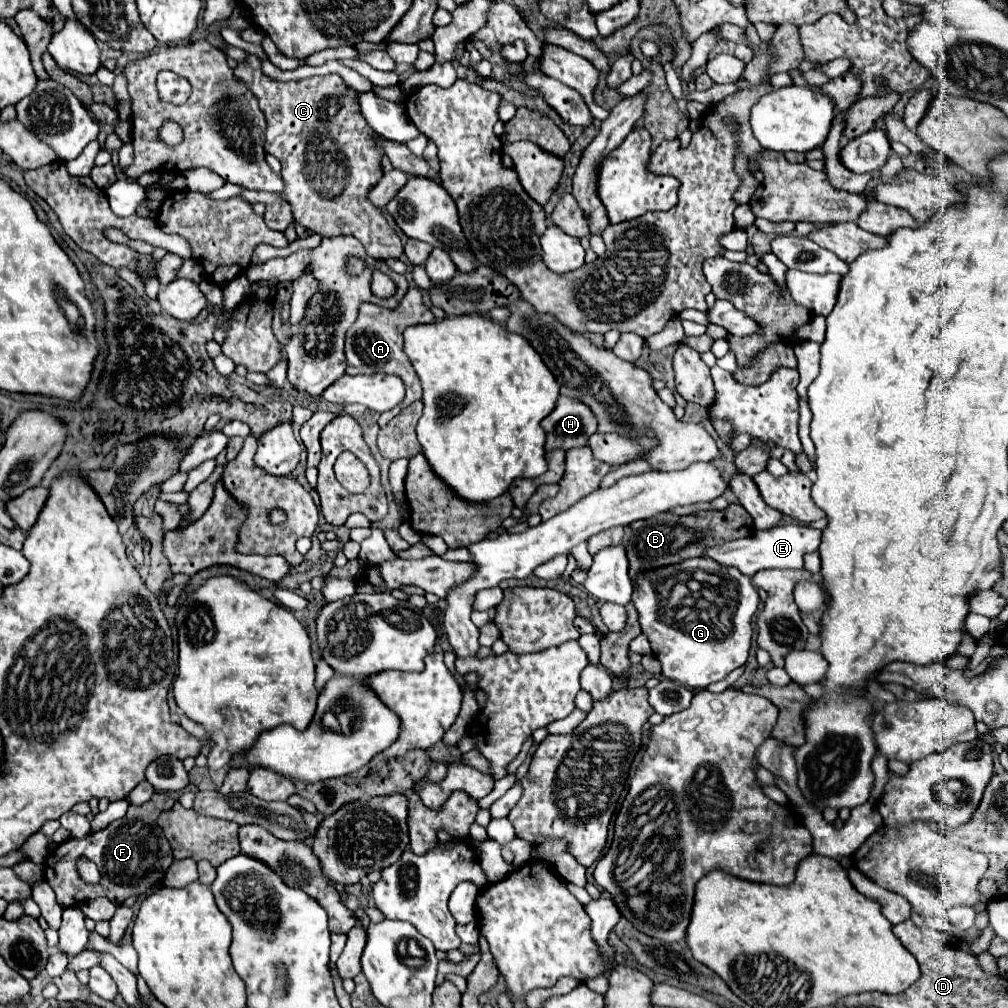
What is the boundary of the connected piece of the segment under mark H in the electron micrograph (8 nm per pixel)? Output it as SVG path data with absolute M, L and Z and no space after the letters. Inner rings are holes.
M560 397L554 411L542 421L546 431L546 449L584 447L588 437L596 431L594 413L584 403L570 397Z

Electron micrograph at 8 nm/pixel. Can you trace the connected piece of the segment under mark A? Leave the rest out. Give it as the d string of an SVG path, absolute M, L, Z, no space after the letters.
M410 287L404 295L404 299L400 301L400 307L394 307L394 309L386 309L386 307L380 307L376 303L362 303L360 305L360 311L358 311L358 319L354 321L354 325L348 329L346 333L346 373L348 375L360 375L360 373L366 373L366 375L372 375L372 373L390 373L390 375L396 375L404 381L404 387L406 387L406 397L404 401L394 407L392 411L386 411L380 415L378 419L378 425L384 427L392 417L396 417L404 407L408 407L410 403L418 401L422 397L422 387L420 387L420 381L416 377L416 373L412 371L412 365L406 357L406 353L402 351L402 331L408 327L408 325L414 325L414 323L432 323L434 321L434 315L428 311L428 307L422 303L422 293L420 289L416 287Z

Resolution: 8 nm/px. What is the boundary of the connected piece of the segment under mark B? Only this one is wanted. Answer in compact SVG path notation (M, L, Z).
M730 503L722 511L698 511L690 515L674 515L674 513L660 513L652 519L636 521L630 525L628 541L628 561L630 561L630 575L642 569L654 569L662 565L680 563L690 557L700 557L708 547L728 543L732 539L750 537L752 535L752 517L748 511L736 503Z

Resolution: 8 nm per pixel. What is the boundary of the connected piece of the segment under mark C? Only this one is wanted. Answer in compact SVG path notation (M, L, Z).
M246 55L234 73L258 97L260 109L266 115L266 153L282 163L284 199L292 205L294 219L322 237L356 237L374 259L400 259L404 247L398 235L382 211L366 199L366 193L384 173L380 169L382 153L370 143L374 131L360 115L356 91L340 75L276 81L262 73L262 63L256 55Z

